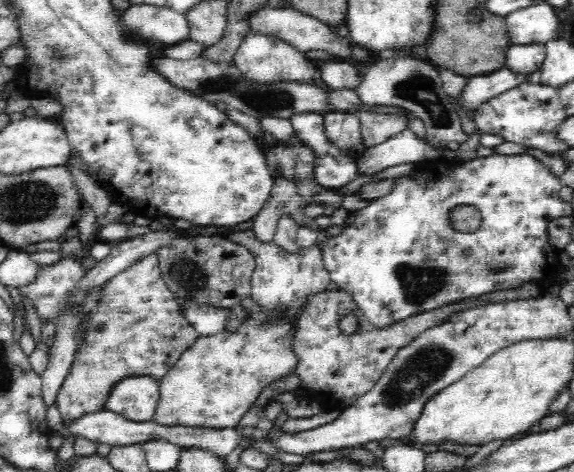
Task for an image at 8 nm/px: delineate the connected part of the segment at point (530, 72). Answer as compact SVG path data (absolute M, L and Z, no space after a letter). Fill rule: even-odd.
M543 44L511 45L506 51L503 68L511 70L514 74L535 77L541 70L545 56L546 49Z

